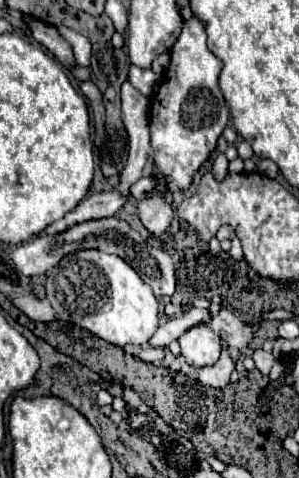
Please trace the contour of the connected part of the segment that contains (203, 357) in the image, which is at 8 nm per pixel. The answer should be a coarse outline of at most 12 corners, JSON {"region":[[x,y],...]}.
{"region":[[209,324],[191,326],[179,344],[187,364],[215,364],[221,338]]}

